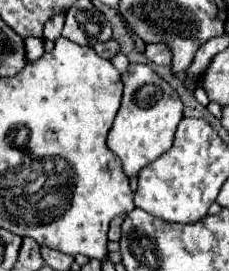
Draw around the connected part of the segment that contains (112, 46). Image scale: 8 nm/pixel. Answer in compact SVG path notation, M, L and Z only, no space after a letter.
M111 37L111 39L105 41L105 43L95 43L93 49L97 51L97 55L101 55L101 57L105 57L105 59L113 59L113 57L119 53L119 41Z

